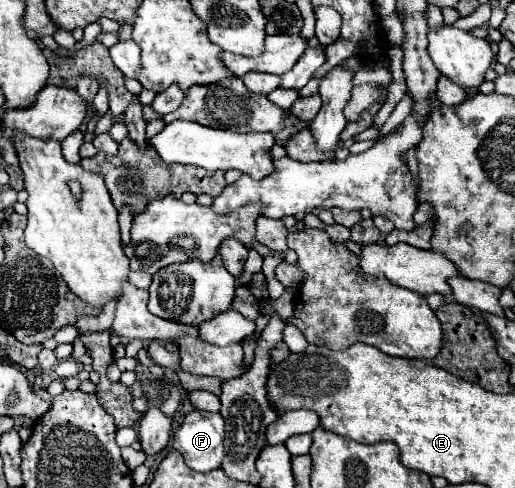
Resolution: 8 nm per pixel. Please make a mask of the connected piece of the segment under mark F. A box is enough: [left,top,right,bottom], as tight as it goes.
[174,411,224,471]

